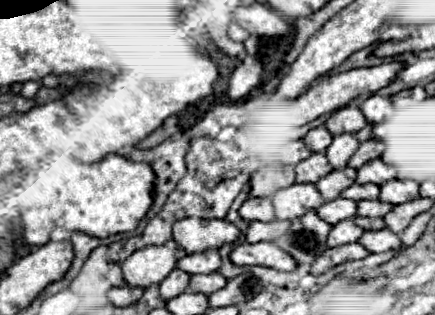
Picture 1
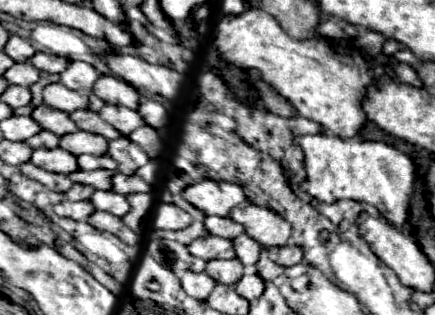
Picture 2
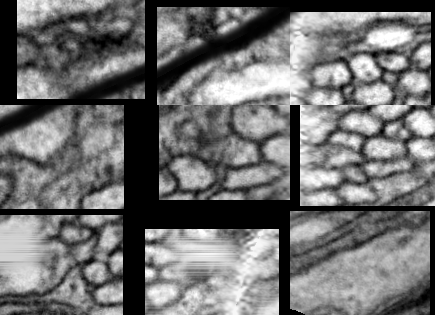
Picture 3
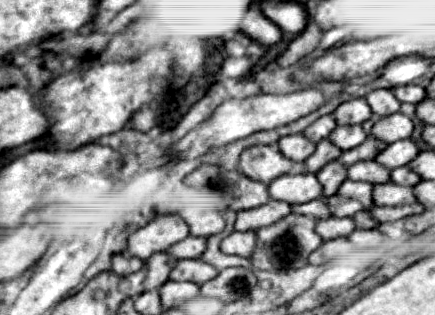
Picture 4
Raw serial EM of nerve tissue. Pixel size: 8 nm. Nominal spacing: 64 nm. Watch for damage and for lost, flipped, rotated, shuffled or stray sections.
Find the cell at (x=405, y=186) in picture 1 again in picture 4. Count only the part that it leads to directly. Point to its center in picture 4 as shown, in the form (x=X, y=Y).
(x=390, y=195)

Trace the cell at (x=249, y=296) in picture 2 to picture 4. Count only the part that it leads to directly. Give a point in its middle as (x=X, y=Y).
(x=147, y=305)

